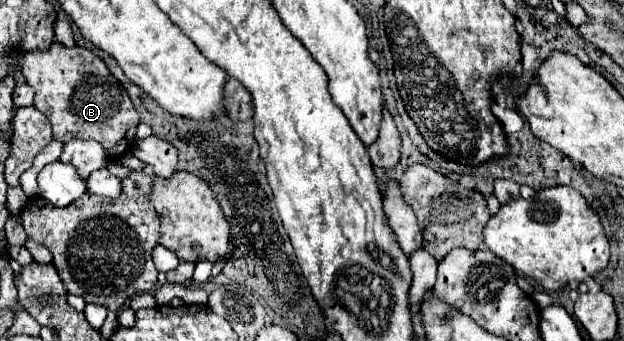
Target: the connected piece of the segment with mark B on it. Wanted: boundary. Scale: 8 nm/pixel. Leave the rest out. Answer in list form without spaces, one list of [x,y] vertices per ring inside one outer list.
[[[51,44],[49,50],[25,52],[19,66],[25,82],[35,88],[35,108],[43,112],[59,142],[75,138],[97,140],[111,160],[125,154],[135,142],[139,114],[121,82],[107,70],[105,62],[81,46]]]

